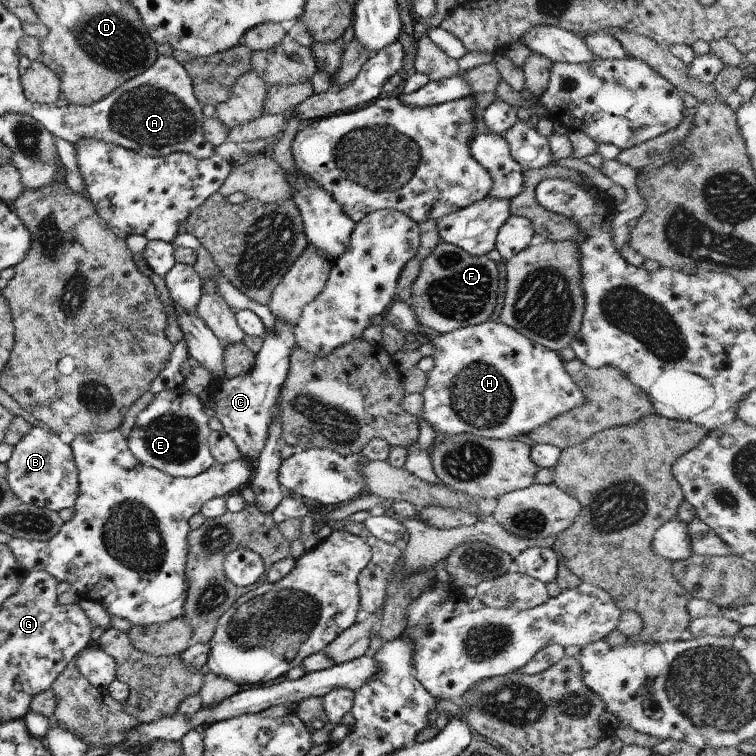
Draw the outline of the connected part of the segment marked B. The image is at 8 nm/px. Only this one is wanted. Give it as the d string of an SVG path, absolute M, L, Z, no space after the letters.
M41 423L31 426L13 445L11 456L5 461L7 473L4 476L11 492L23 504L31 503L55 512L61 508L73 507L79 488L71 449L57 435L58 433L44 427Z

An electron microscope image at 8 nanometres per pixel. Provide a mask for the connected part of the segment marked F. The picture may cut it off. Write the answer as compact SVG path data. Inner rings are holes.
M440 241L431 254L419 261L419 274L408 287L409 303L420 324L435 332L446 333L486 321L499 288L496 262L485 255L471 256L461 248Z

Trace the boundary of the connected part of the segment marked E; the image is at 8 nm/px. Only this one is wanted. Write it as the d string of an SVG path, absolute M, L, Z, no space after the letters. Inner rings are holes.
M184 386L158 392L135 416L134 424L124 438L125 444L141 464L156 468L169 476L187 478L198 475L214 463L207 446L209 415L210 411L198 396L188 392Z

